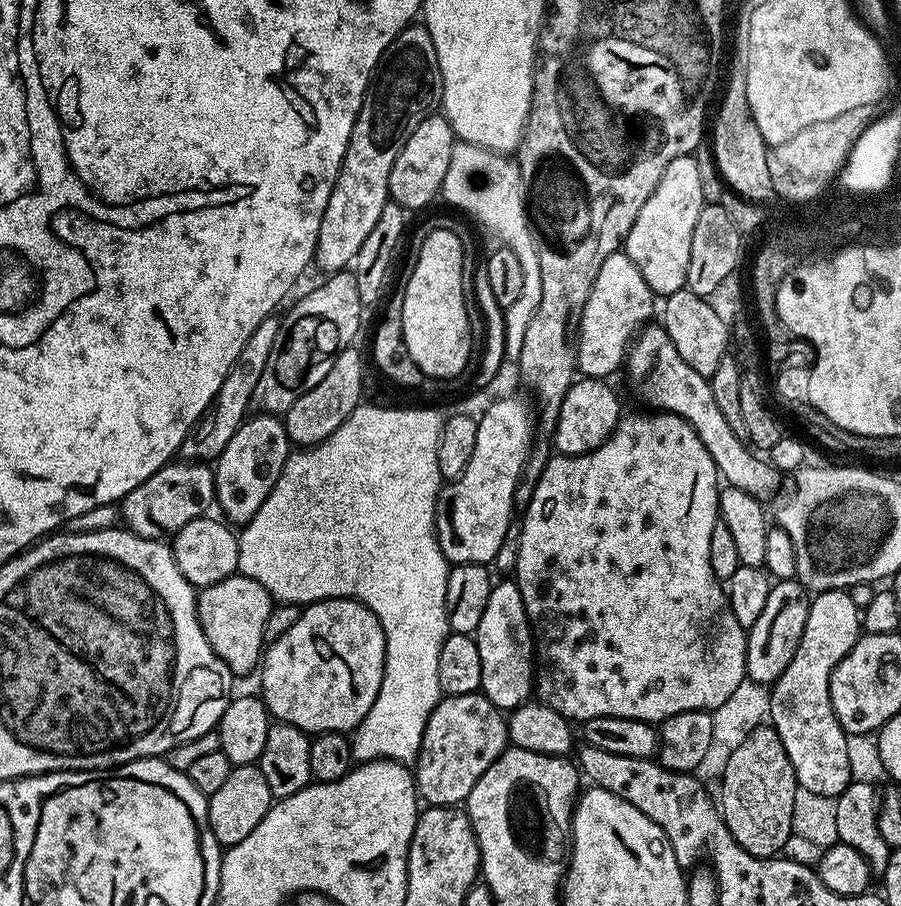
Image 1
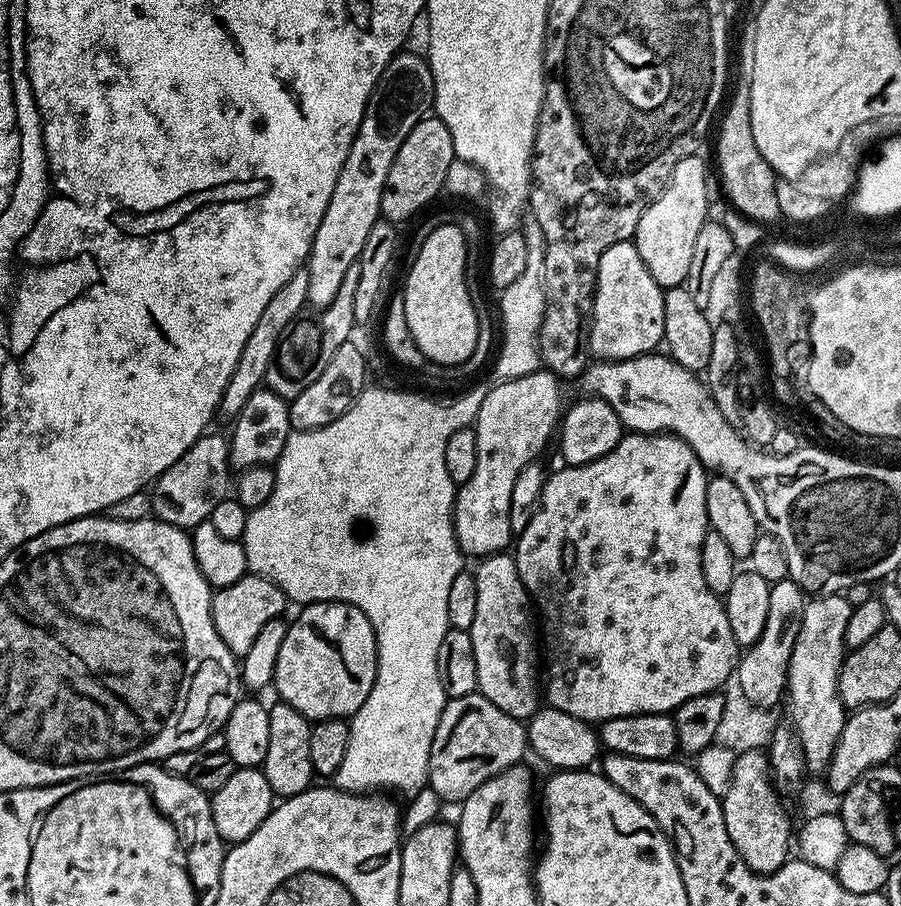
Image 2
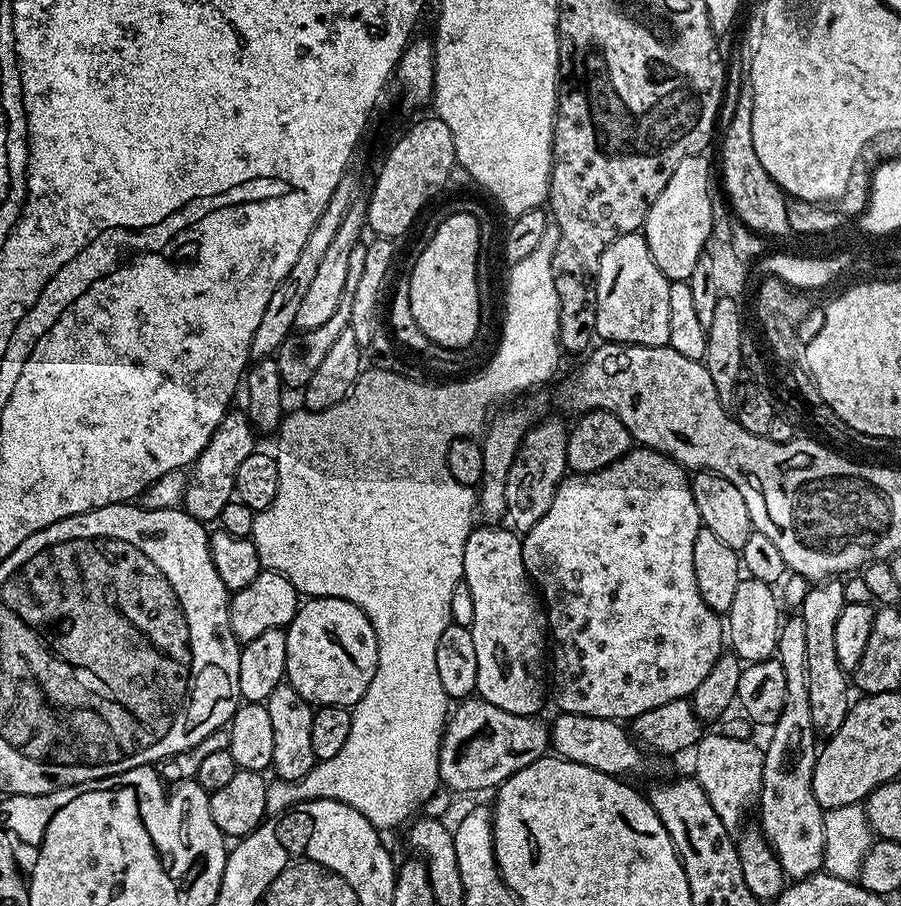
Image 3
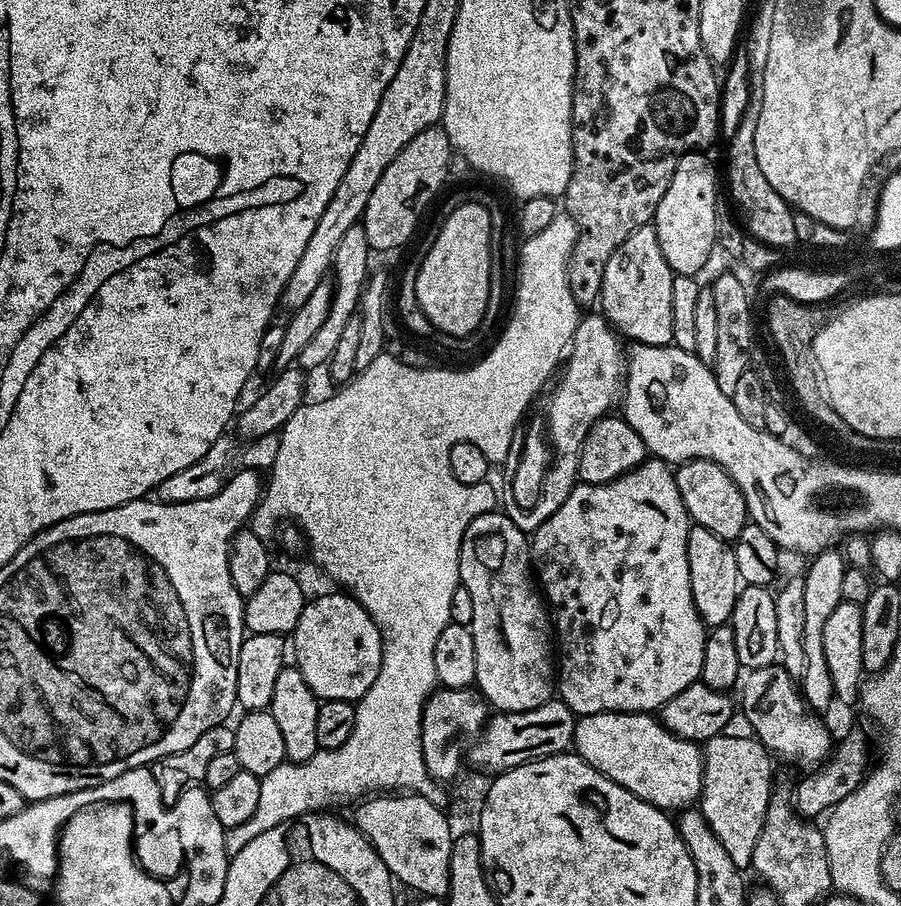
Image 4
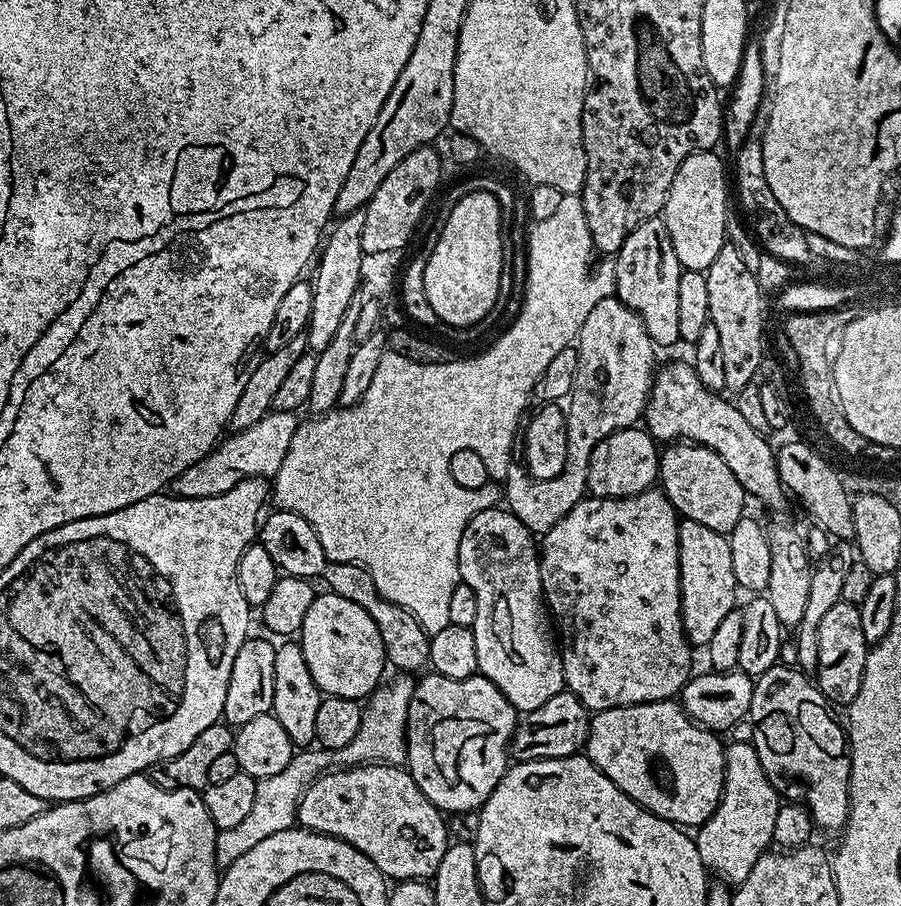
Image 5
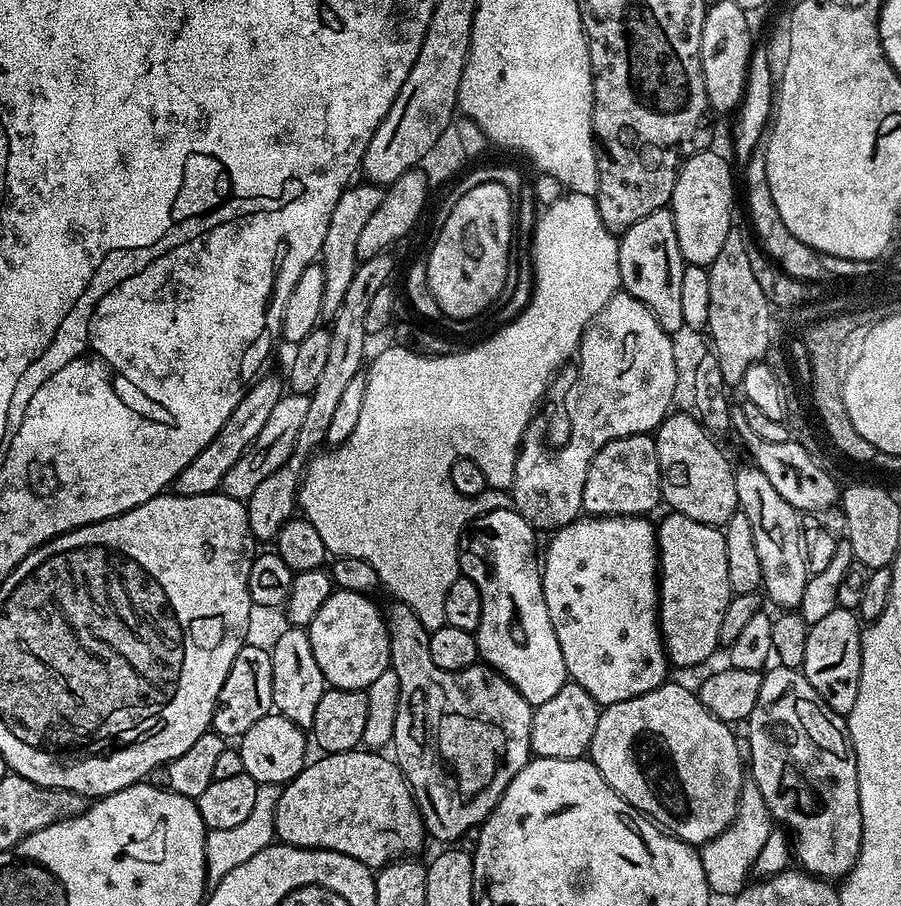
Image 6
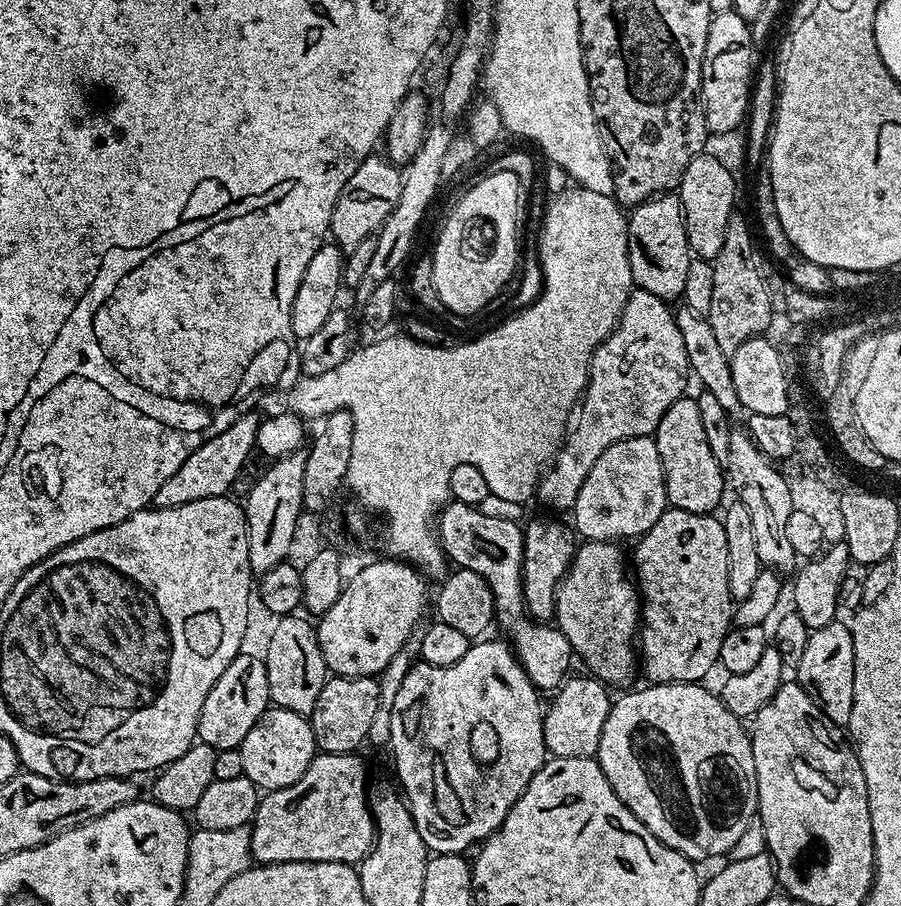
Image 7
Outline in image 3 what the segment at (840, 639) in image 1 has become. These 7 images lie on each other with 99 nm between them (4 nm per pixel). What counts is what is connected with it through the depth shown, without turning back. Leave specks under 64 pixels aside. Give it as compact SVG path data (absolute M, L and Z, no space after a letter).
M836 578L809 587L802 605L806 626L806 674L810 696L810 718L817 733L824 738L832 737L842 726L850 707L850 699L848 700L850 680L838 662L838 654L834 650L834 626L838 626L838 616L842 614L844 606L844 586Z

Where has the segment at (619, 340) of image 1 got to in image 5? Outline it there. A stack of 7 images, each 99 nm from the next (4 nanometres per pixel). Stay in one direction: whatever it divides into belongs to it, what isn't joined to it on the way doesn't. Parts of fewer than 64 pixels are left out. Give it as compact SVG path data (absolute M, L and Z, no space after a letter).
M663 219L642 222L628 235L614 257L614 271L614 295L630 310L634 310L638 318L642 318L642 326L646 326L646 334L650 334L653 344L661 349L668 348L671 344L679 345L678 278L682 269Z

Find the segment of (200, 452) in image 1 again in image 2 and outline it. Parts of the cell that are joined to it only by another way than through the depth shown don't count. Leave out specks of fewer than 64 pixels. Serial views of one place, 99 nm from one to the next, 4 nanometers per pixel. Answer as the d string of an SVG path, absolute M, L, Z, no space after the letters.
M307 267L298 269L290 278L290 282L286 282L286 286L282 286L282 290L278 290L274 298L270 298L266 310L262 310L262 318L258 318L258 326L254 326L254 334L246 338L246 346L242 346L242 358L238 358L238 366L234 366L234 374L230 374L230 382L226 382L226 390L218 405L221 417L224 415L228 418L235 418L242 410L242 406L246 406L246 398L250 398L250 394L261 391L266 378L266 370L270 370L270 362L274 358L276 347L280 345L294 321L301 315L299 312L308 304L306 294L308 283L310 283L310 278Z

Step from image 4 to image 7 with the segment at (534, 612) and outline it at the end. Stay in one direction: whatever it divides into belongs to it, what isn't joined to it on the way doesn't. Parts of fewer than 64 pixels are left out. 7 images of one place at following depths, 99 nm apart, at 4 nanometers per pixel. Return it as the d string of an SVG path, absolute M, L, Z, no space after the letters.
M457 500L444 505L438 513L438 539L444 555L453 560L456 568L469 568L474 574L486 578L490 594L494 594L494 620L512 645L513 652L520 659L522 670L538 690L555 690L569 675L574 653L566 634L548 622L530 617L524 604L523 594L523 544L524 528L504 516L491 516L480 512L479 507L463 504Z

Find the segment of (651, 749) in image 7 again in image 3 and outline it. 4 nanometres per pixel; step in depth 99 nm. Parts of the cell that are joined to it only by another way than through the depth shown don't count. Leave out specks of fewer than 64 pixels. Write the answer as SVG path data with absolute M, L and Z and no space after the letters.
M560 712L557 720L550 724L550 748L555 755L562 757L564 760L573 760L582 766L590 766L599 772L608 772L611 776L620 778L625 774L623 772L632 772L640 764L641 749L635 740L627 731L624 732L619 723L615 720L603 720L593 716L576 716L572 712Z

